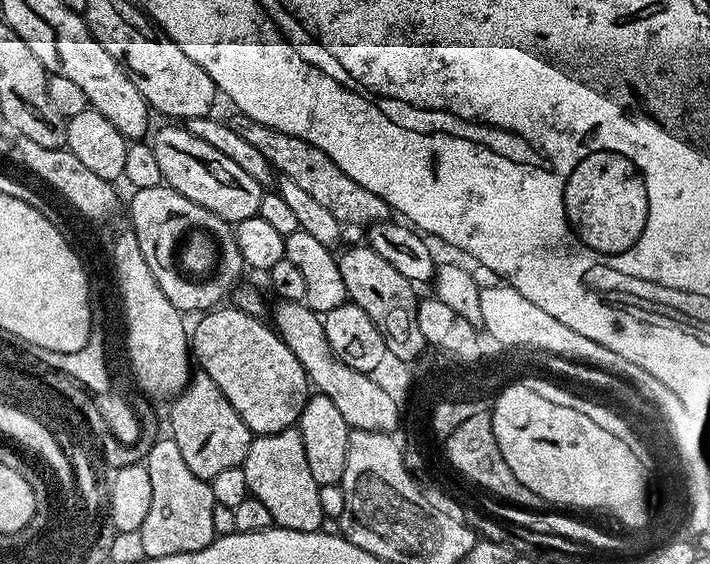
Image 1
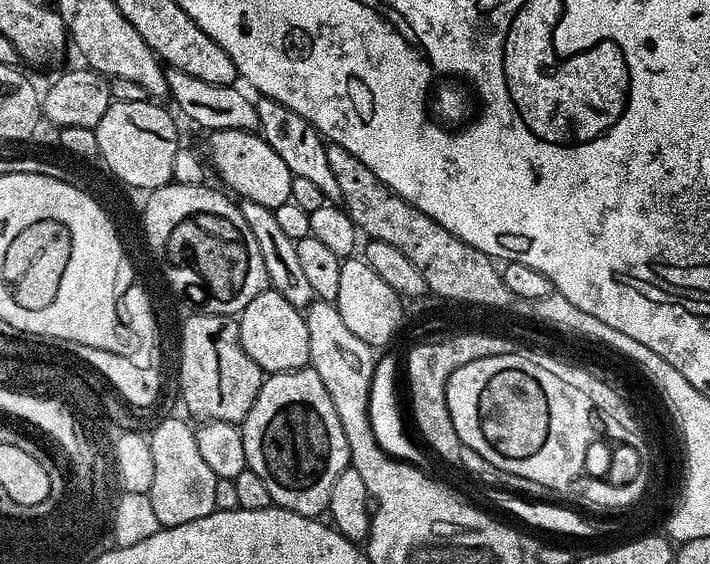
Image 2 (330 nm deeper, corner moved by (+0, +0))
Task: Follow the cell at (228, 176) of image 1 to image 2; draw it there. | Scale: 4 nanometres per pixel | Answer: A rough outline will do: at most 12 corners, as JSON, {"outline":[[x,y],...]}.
{"outline":[[208,132],[207,159],[240,200],[291,201],[292,171],[263,136]]}

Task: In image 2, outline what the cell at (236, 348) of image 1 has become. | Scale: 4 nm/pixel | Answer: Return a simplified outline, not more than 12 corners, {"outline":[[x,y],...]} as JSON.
{"outline":[[271,286],[238,313],[265,374],[309,367],[304,312]]}

